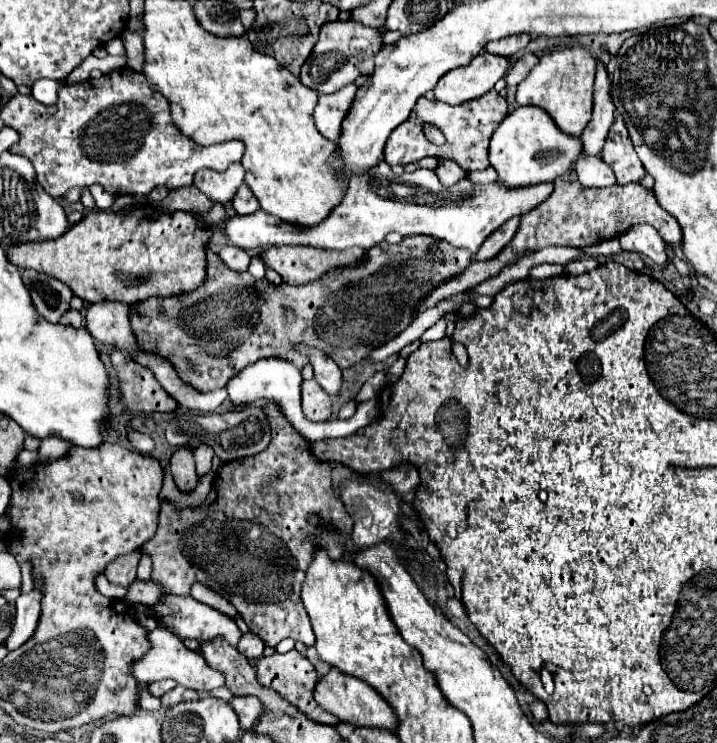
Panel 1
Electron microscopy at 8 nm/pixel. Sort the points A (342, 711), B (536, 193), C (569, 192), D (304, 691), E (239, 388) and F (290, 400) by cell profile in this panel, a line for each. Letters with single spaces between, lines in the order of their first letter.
A
B
C
D
E F

